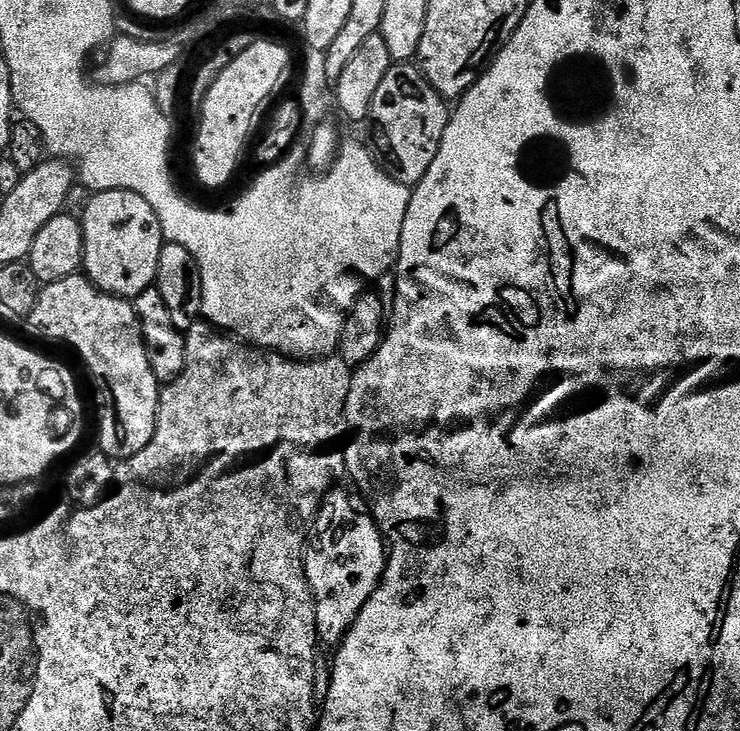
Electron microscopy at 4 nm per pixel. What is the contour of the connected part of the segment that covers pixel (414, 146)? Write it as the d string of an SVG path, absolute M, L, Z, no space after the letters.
M396 62L390 70L386 70L386 78L382 78L378 91L374 93L370 120L371 123L376 123L376 128L380 131L380 148L385 156L383 159L388 159L393 164L391 174L394 179L409 186L420 183L426 170L430 170L430 162L434 162L438 154L438 146L442 146L449 115L450 108L444 97L438 94L438 90L434 90L434 86L430 86L430 82L415 63Z

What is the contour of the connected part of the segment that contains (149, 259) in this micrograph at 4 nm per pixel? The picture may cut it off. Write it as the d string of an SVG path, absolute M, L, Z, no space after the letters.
M130 190L97 192L82 210L84 225L84 266L89 280L103 292L134 298L153 287L158 258L166 243L154 206Z

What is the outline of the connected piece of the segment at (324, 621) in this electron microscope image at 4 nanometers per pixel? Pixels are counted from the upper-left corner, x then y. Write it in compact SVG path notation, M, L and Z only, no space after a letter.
M333 489L325 497L322 515L314 524L314 539L304 554L306 578L316 600L316 634L323 647L336 650L344 643L362 606L384 579L387 564L386 541L375 520L367 511L356 512L344 491Z

